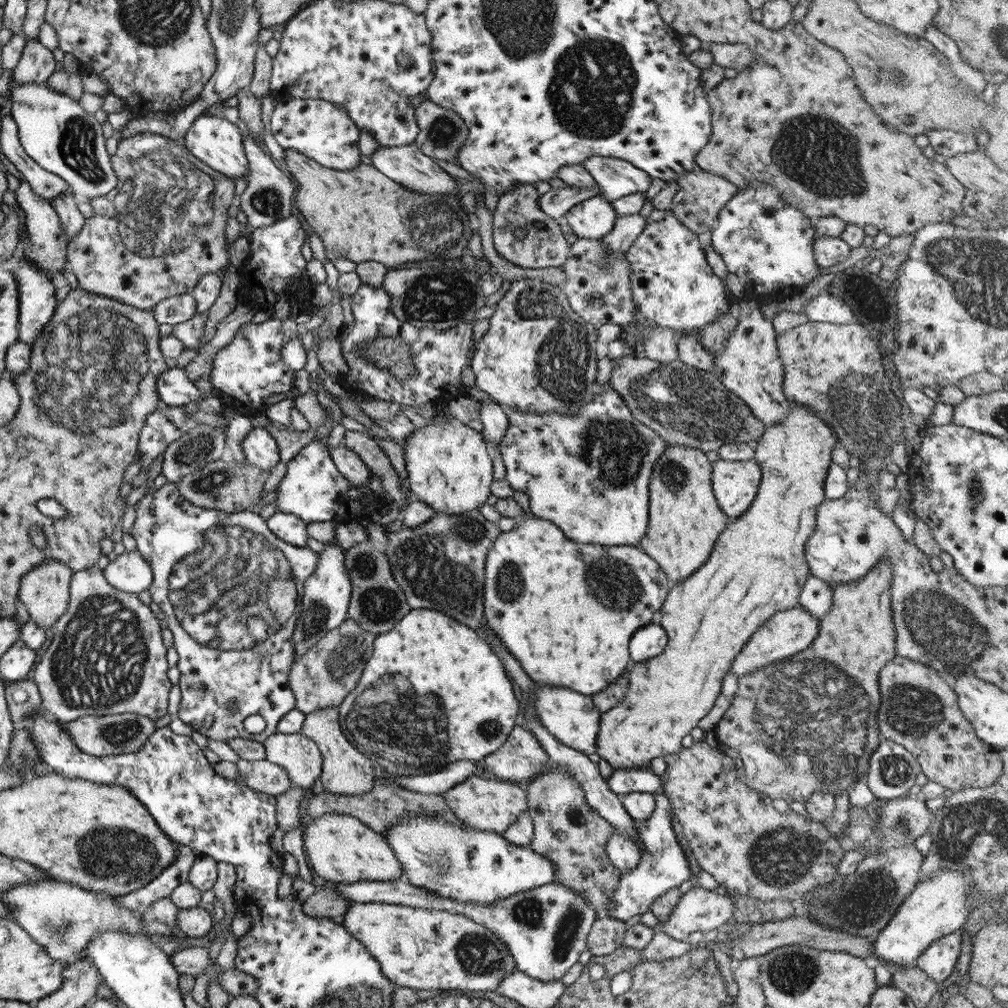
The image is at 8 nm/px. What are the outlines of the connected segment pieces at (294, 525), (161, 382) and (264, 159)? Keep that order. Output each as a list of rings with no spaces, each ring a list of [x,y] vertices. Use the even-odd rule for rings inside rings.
[[[275,511],[267,519],[266,526],[277,538],[293,546],[305,547],[307,543],[306,524],[294,514]]]
[[[173,363],[165,373],[157,376],[155,389],[161,406],[184,407],[186,404],[204,398],[193,382],[187,379],[182,368],[176,367]]]
[[[253,137],[242,140],[242,149],[247,161],[243,178],[246,186],[238,197],[238,208],[245,212],[247,225],[251,228],[264,227],[294,213],[292,199],[296,185],[293,180]]]

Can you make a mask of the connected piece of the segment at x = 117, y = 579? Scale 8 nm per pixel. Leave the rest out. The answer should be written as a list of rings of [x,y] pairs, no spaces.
[[[137,549],[123,551],[102,571],[109,585],[127,593],[147,590],[152,581],[151,567]]]

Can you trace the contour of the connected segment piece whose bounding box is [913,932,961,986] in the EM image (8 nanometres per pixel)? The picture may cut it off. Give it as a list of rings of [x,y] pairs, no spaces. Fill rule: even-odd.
[[[953,932],[937,938],[914,960],[913,966],[923,971],[939,986],[953,970],[960,953],[960,934]]]

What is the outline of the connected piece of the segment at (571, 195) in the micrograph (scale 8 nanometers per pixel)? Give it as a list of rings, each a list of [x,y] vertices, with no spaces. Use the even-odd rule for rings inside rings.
[[[565,185],[564,188],[549,189],[537,198],[537,205],[543,213],[552,219],[562,221],[562,218],[572,206],[579,204],[583,200],[589,200],[593,196],[599,196],[597,185],[589,189],[577,189]]]

